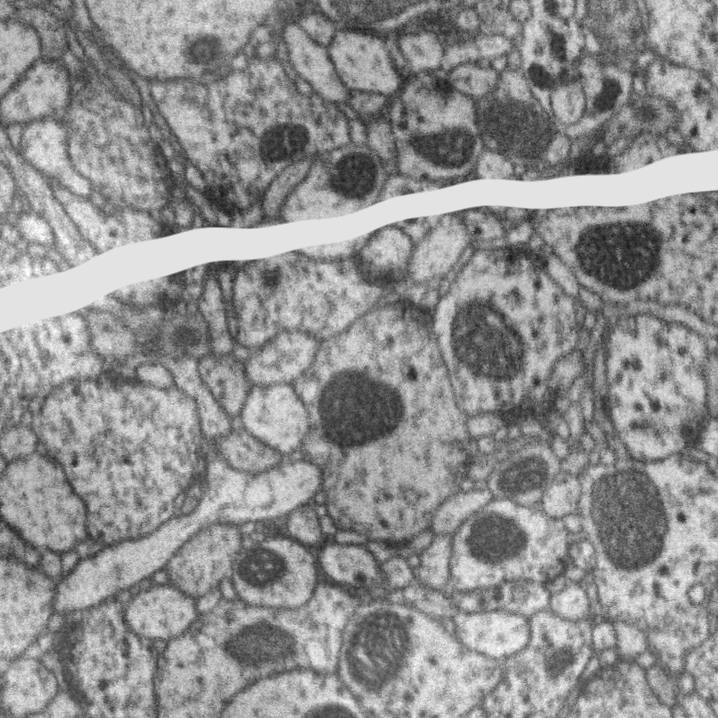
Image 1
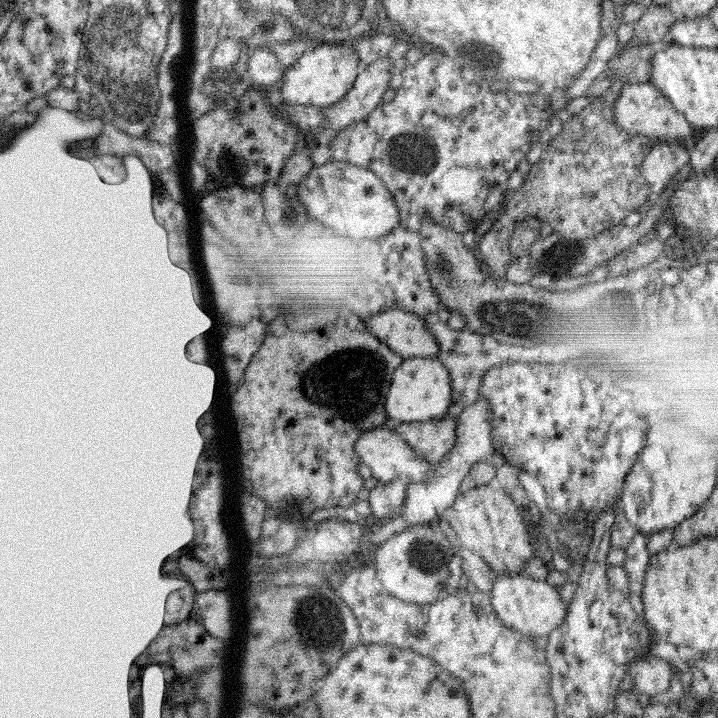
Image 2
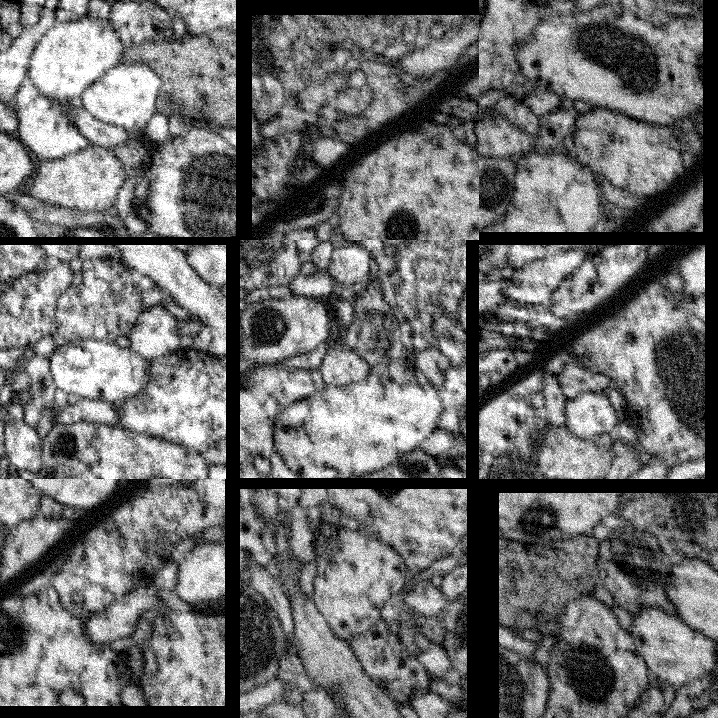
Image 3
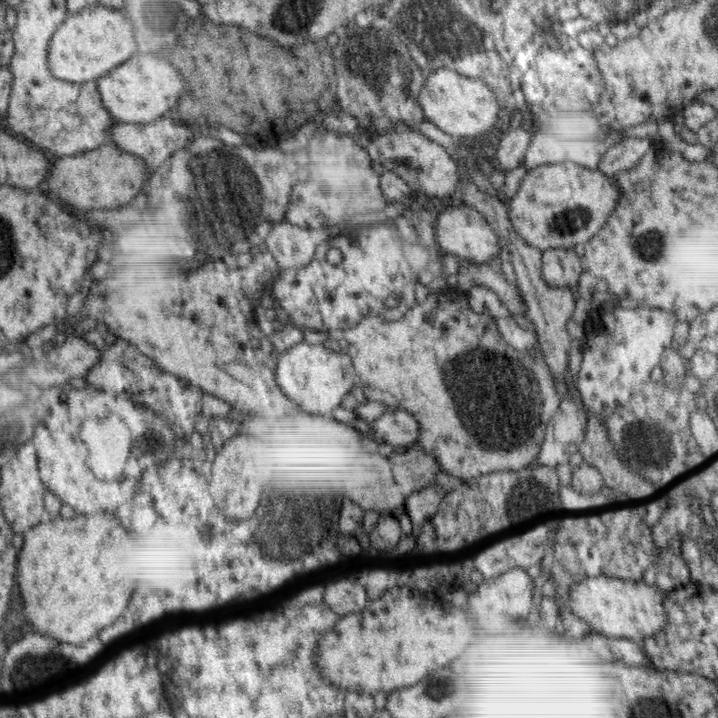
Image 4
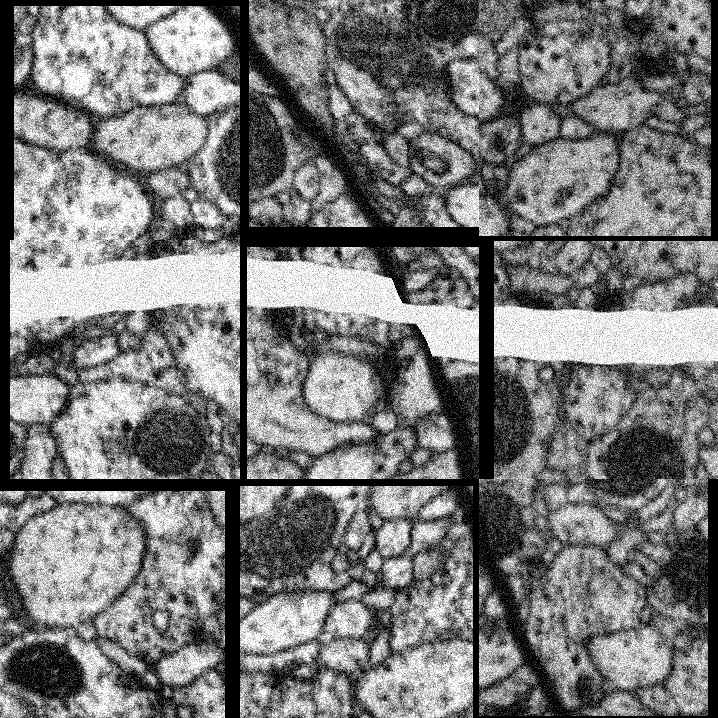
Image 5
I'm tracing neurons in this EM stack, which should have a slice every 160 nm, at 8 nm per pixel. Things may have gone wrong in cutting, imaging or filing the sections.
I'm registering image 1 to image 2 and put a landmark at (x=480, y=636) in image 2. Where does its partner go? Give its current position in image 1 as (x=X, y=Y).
(x=226, y=643)

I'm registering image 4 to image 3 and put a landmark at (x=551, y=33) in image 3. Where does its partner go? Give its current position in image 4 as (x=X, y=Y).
(x=81, y=277)

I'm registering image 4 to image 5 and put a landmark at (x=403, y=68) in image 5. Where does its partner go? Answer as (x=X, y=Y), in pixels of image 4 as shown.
(x=404, y=84)

